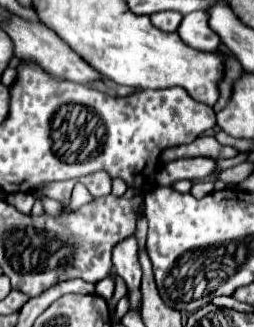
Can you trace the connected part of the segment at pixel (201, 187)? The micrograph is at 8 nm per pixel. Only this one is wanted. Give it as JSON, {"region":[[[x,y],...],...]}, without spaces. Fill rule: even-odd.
{"region":[[[201,180],[201,182],[193,182],[191,186],[191,192],[195,192],[195,198],[203,198],[207,194],[213,192],[213,180]]]}

